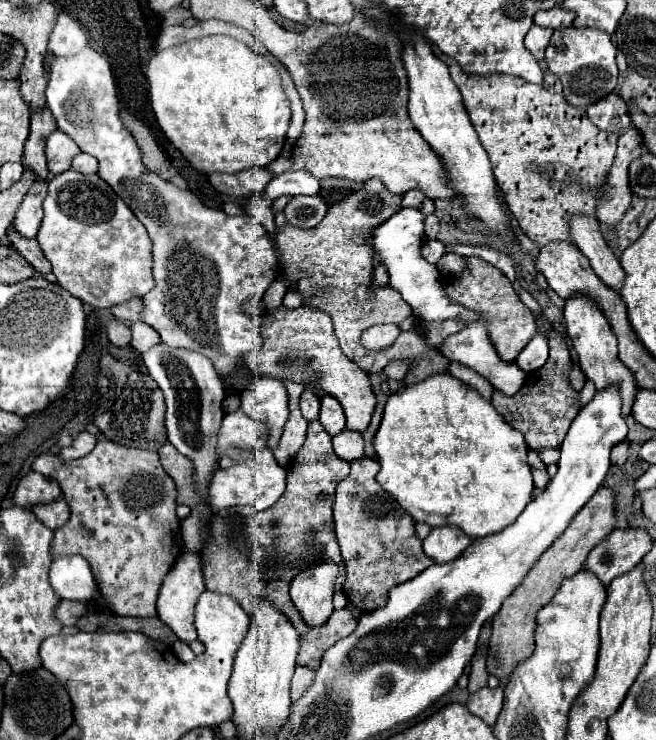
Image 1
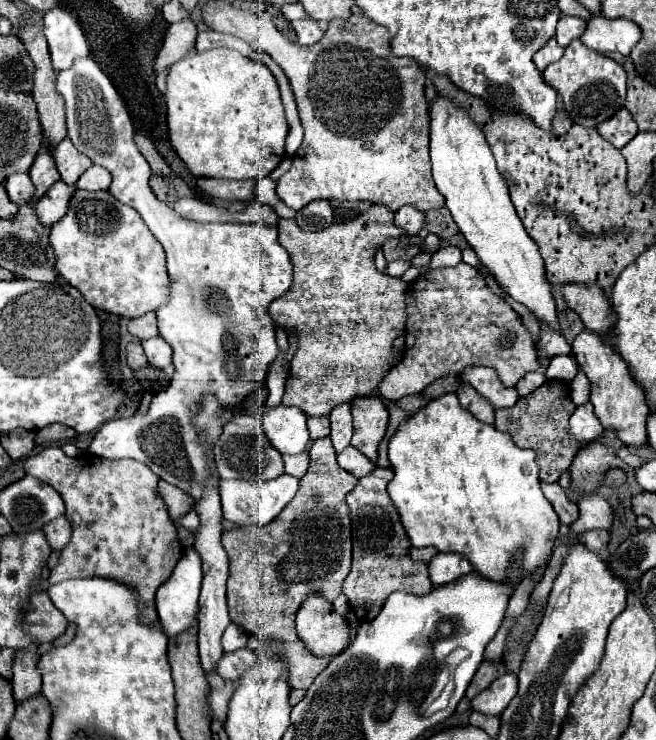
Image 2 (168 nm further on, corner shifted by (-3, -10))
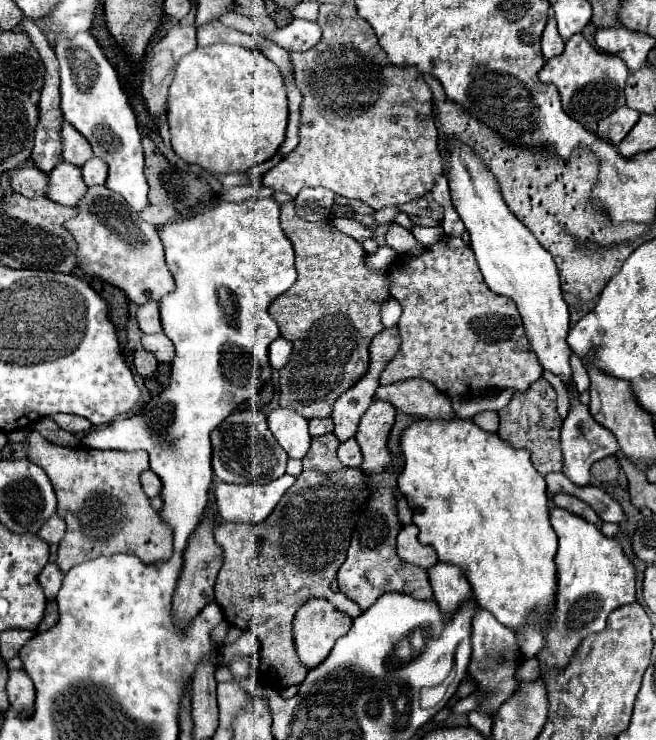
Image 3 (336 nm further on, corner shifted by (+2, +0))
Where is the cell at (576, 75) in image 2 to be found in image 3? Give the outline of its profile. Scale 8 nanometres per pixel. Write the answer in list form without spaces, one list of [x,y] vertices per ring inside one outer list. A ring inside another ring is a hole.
[[[575,34],[567,40],[563,54],[545,62],[539,72],[539,80],[545,84],[557,86],[561,94],[563,110],[585,126],[593,126],[617,108],[625,104],[625,82],[629,70],[617,56],[609,56],[607,52],[597,50],[593,44],[585,40],[583,34]]]

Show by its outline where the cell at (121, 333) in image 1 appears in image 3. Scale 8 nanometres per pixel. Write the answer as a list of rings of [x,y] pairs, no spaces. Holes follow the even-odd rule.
[[[137,348],[135,350],[135,370],[143,376],[143,378],[151,378],[157,370],[157,360],[151,352],[143,350],[143,348]]]

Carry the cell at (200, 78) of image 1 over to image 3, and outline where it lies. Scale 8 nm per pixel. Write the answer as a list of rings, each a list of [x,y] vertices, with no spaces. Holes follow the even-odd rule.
[[[235,44],[197,46],[193,52],[183,56],[175,68],[175,78],[169,86],[167,112],[173,150],[185,162],[197,164],[213,174],[247,172],[269,160],[285,140],[289,116],[287,88],[281,70],[259,50]]]

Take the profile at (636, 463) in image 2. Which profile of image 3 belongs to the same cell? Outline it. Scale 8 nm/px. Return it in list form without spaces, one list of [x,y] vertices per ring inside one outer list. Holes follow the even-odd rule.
[[[571,400],[569,416],[561,428],[561,448],[563,448],[563,474],[577,486],[589,484],[589,466],[605,456],[613,456],[619,450],[619,444],[607,428],[597,424],[589,414],[589,408],[583,406],[579,400]]]

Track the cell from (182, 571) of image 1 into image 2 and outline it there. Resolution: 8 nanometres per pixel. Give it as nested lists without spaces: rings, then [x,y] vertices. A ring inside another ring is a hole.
[[[188,548],[180,562],[176,564],[172,576],[168,582],[164,582],[156,592],[156,610],[160,618],[160,626],[168,638],[188,632],[196,626],[196,614],[198,614],[198,596],[202,588],[202,562],[194,548]]]

